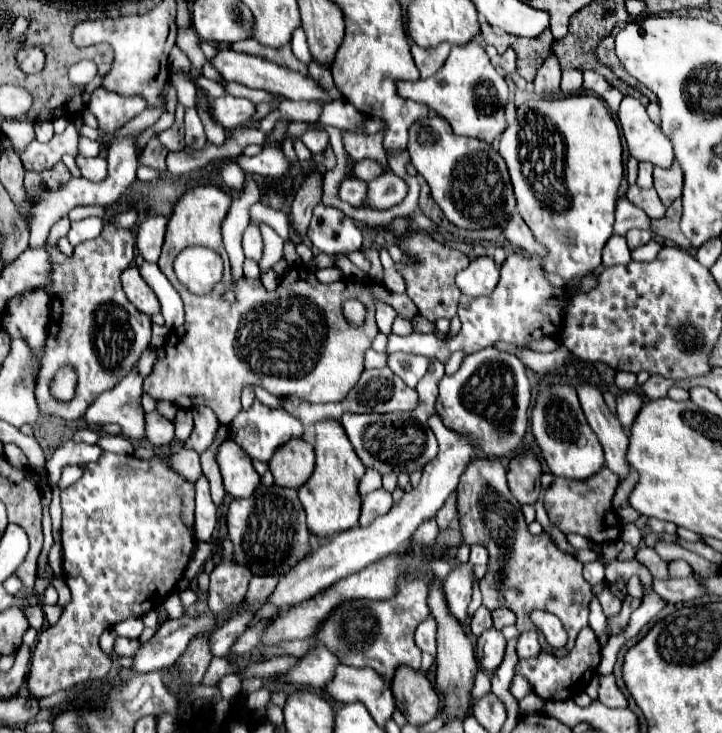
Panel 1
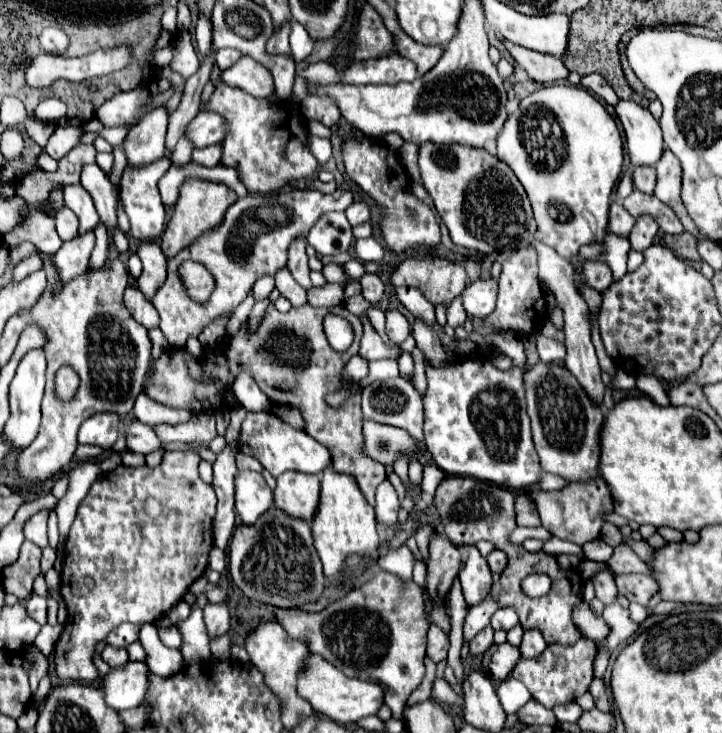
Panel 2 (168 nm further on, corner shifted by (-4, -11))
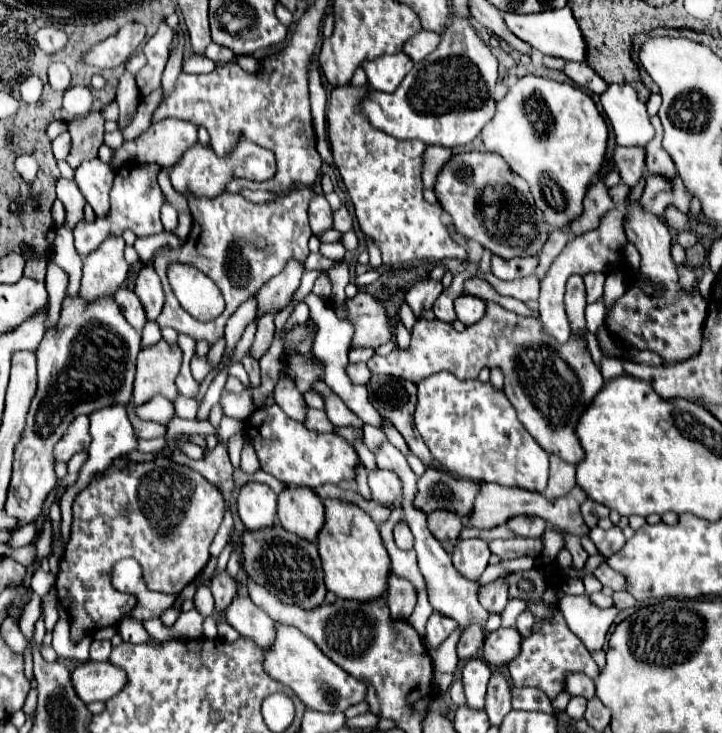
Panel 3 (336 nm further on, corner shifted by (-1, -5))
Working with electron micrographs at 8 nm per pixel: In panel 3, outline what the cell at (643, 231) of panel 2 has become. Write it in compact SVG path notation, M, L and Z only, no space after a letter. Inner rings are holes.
M655 174L647 178L645 190L639 200L643 210L649 210L651 214L657 214L657 216L661 216L669 204L675 204L681 212L687 212L689 202L691 202L691 196L685 190L679 176L673 182L667 182L665 178Z

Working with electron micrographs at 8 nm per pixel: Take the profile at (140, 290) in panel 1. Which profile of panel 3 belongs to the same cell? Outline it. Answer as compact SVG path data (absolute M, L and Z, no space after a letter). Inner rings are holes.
M121 288L121 290L117 290L115 300L117 300L117 304L121 306L123 316L127 318L127 322L129 322L135 330L141 332L143 326L145 326L145 322L147 322L147 318L145 318L145 308L141 306L141 300L135 296L135 292L129 290L129 288Z

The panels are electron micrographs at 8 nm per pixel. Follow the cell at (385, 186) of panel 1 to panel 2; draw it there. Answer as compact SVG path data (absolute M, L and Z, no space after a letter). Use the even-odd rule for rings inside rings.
M356 202L356 204L352 204L352 206L348 208L346 216L348 216L348 222L350 222L352 226L358 226L358 224L366 222L366 220L370 218L368 204L366 204L366 202Z

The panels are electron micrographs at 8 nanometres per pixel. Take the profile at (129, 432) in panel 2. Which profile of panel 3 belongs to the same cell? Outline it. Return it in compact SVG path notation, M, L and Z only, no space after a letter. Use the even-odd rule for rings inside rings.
M121 404L107 406L107 408L101 408L101 410L93 412L89 418L91 418L91 438L93 438L93 442L89 446L89 460L83 464L77 482L73 486L69 486L61 494L61 516L63 516L61 532L63 532L63 544L69 540L69 522L71 522L71 504L73 504L73 498L83 488L87 488L87 484L93 480L93 476L101 474L113 462L113 458L117 458L121 454L127 454L127 452L133 452L137 448L137 434L133 434L133 424L129 422L125 406L121 406Z

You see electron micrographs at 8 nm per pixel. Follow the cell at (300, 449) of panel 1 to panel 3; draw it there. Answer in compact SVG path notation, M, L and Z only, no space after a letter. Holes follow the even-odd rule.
M287 486L279 492L277 520L285 530L315 540L325 522L323 502L313 488Z

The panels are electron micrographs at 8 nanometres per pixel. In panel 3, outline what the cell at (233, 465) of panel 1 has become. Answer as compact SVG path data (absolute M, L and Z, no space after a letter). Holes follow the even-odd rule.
M245 482L237 496L239 518L247 530L259 530L275 524L277 494L261 482Z

